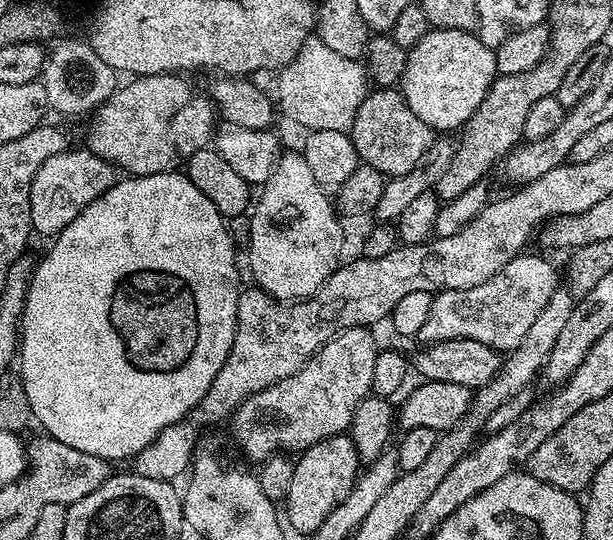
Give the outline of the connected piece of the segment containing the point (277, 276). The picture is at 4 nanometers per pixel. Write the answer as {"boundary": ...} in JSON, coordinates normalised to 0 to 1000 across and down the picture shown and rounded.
{"boundary":[[[471,278],[460,280],[458,287],[452,291],[452,304],[445,309],[445,320],[432,331],[431,341],[424,343],[423,356],[426,365],[418,365],[416,376],[409,385],[409,406],[406,409],[406,448],[403,465],[406,465],[406,504],[413,509],[411,524],[424,533],[427,541],[445,548],[454,559],[483,559],[486,556],[502,556],[527,530],[527,522],[535,511],[546,502],[558,487],[556,457],[563,452],[563,430],[556,424],[556,415],[550,409],[553,402],[551,387],[537,372],[538,357],[532,350],[520,344],[520,337],[514,337],[514,330],[507,322],[507,313],[501,307],[501,293],[489,280],[471,281]]]}

